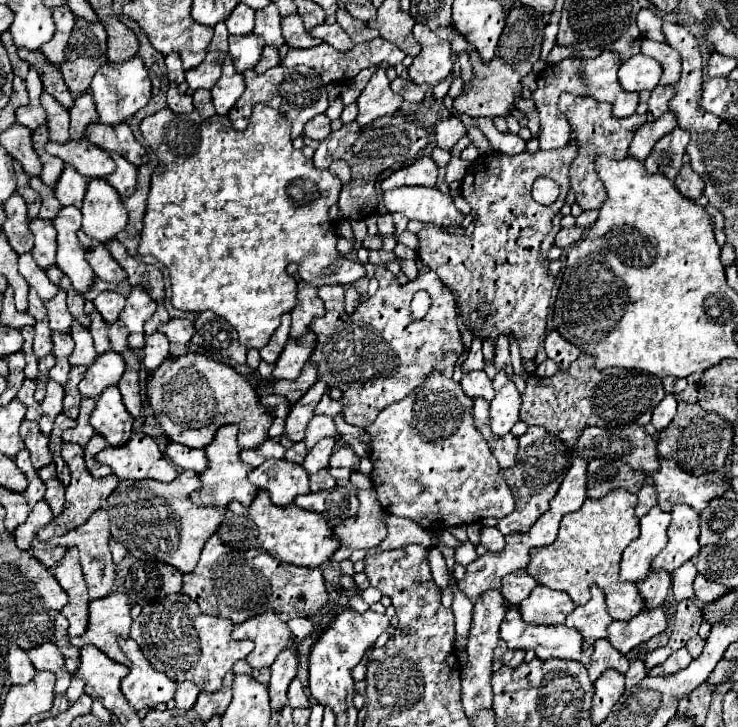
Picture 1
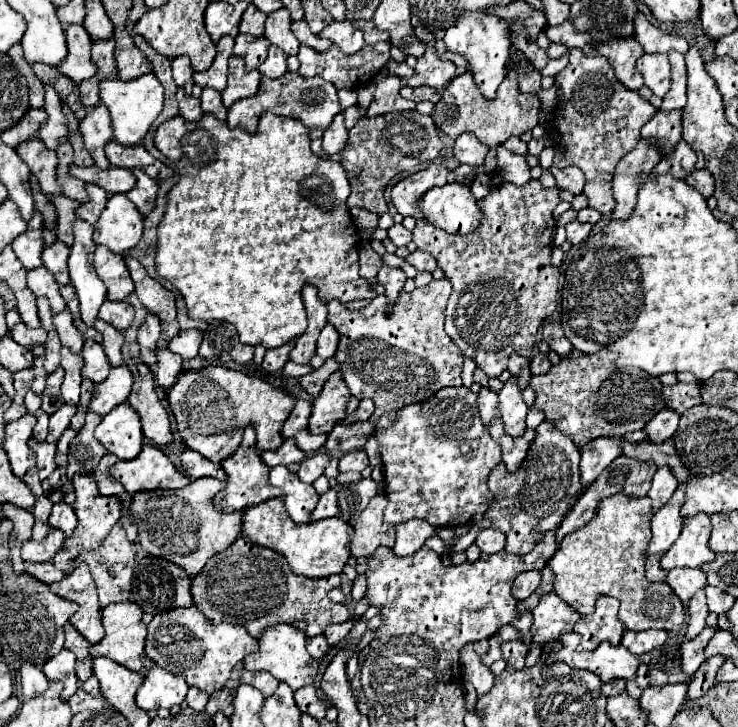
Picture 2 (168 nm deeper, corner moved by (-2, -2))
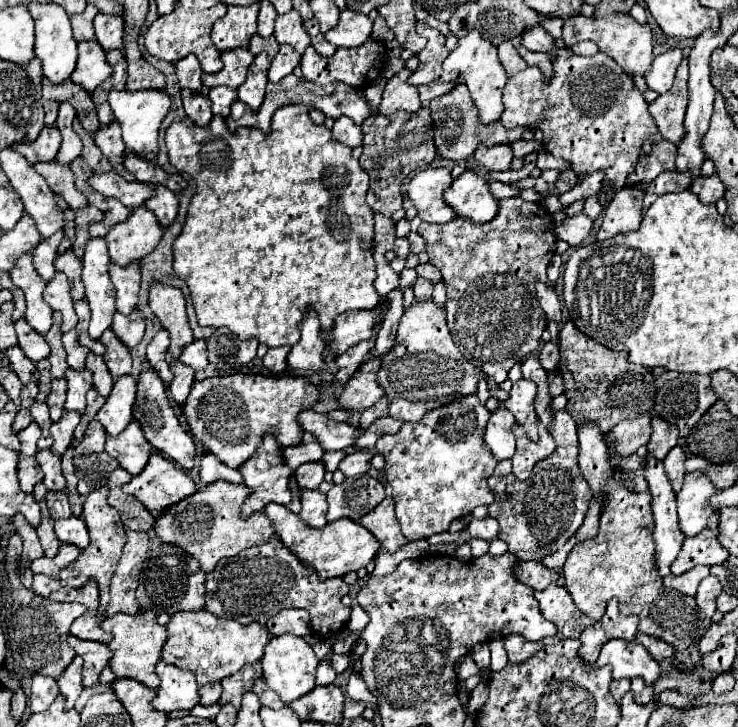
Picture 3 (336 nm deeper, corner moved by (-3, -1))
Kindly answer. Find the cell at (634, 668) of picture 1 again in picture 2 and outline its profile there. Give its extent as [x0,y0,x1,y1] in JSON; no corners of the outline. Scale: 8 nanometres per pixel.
[627,664,649,698]

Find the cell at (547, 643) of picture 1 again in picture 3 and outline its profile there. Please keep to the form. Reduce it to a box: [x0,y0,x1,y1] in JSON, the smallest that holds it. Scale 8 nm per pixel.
[594,641,660,685]

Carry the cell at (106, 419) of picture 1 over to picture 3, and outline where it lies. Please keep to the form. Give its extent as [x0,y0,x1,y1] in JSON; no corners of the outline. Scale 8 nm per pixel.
[106,421,152,475]

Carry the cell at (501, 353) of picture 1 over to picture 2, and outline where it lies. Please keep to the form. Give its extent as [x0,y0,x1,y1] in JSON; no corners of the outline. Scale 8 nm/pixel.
[507,354,529,386]

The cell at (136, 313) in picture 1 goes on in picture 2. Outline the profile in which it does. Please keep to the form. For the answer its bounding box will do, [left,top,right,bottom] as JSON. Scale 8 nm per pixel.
[137,314,161,364]

